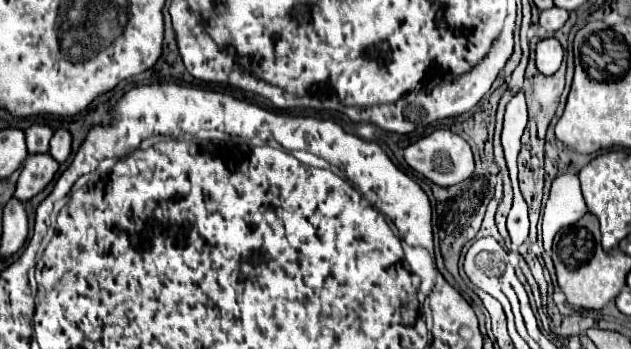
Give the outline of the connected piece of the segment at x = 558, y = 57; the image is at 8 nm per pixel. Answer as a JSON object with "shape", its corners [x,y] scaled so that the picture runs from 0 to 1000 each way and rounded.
{"shape":[[[865,109],[856,115],[849,132],[849,195],[872,218],[878,212],[891,183],[891,132],[881,109]]]}

